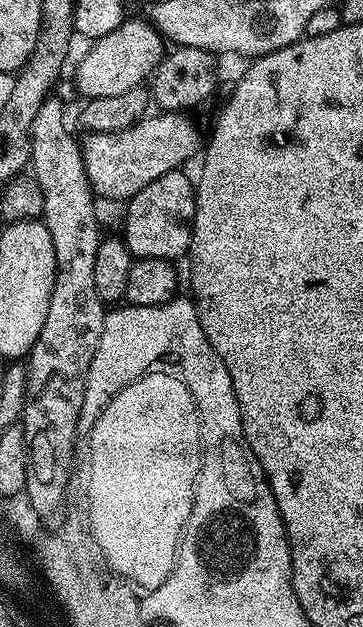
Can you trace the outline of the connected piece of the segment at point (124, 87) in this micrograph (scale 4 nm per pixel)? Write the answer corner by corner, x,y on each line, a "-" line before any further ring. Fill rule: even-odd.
126,19
121,26
111,35
103,35
98,41
92,42
85,53
85,58
77,65
77,70
73,73
73,81
77,84
77,89
82,93
82,98
102,97
103,95
123,95
123,91
131,91
136,85
142,84
156,69
158,63
167,52
167,45
155,26
150,25
148,20
132,21

